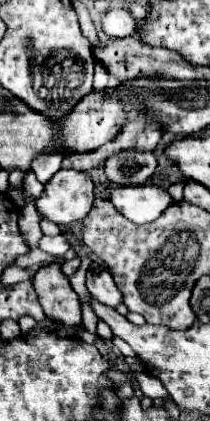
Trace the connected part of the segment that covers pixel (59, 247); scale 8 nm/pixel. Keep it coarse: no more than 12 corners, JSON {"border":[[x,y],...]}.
{"border":[[64,235],[44,236],[38,248],[49,255],[66,255]]}

